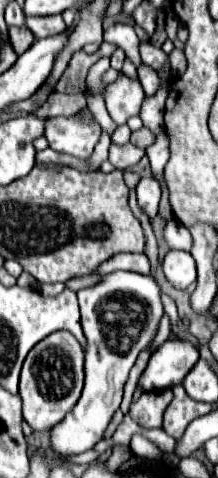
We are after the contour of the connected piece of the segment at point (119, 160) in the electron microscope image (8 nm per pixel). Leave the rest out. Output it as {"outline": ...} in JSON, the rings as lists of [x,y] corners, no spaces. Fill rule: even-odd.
{"outline":[[[111,144],[111,148],[109,148],[109,162],[117,170],[129,170],[129,168],[133,168],[143,156],[145,156],[145,150],[133,146],[133,144],[125,144],[125,146]]]}

